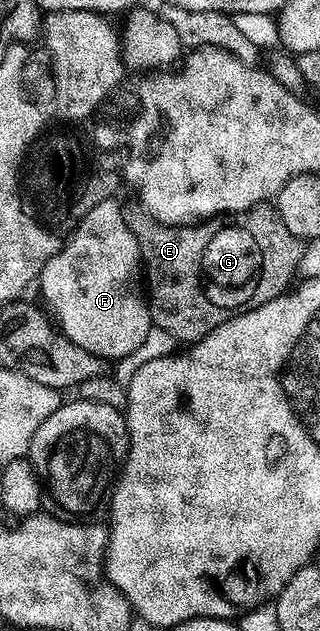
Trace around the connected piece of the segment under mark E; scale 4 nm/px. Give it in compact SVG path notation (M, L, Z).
M261 205L258 207L251 207L249 213L252 215L252 229L256 231L256 239L260 241L260 267L256 271L262 271L262 275L252 275L250 285L246 291L242 293L230 293L232 297L224 297L224 299L232 299L232 303L228 305L220 305L220 303L208 303L206 291L202 291L200 285L200 277L198 277L198 293L190 291L192 285L188 287L186 281L186 289L184 289L184 269L186 273L196 273L200 267L200 251L202 251L202 231L204 231L204 221L195 225L181 225L179 227L167 227L165 223L159 223L156 219L149 217L147 211L143 209L136 209L133 215L127 216L130 229L134 233L134 237L140 246L140 258L142 260L143 270L146 272L146 298L148 300L148 311L152 315L152 325L158 326L161 329L166 329L167 332L172 333L176 340L181 344L191 345L197 339L206 337L214 329L218 329L218 325L222 325L227 319L234 316L232 309L236 309L238 305L266 305L270 301L274 301L278 296L285 294L289 290L290 284L288 282L292 279L292 274L297 274L300 266L300 252L302 250L301 240L294 237L294 233L290 233L290 229L286 229L286 225L282 225L282 221L278 217L275 206Z

